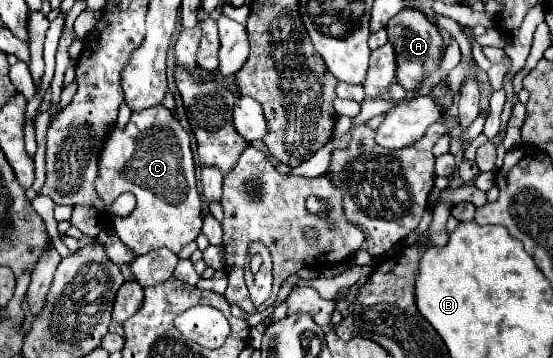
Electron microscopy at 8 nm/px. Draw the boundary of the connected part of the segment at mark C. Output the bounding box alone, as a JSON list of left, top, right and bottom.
[96,112,202,256]

